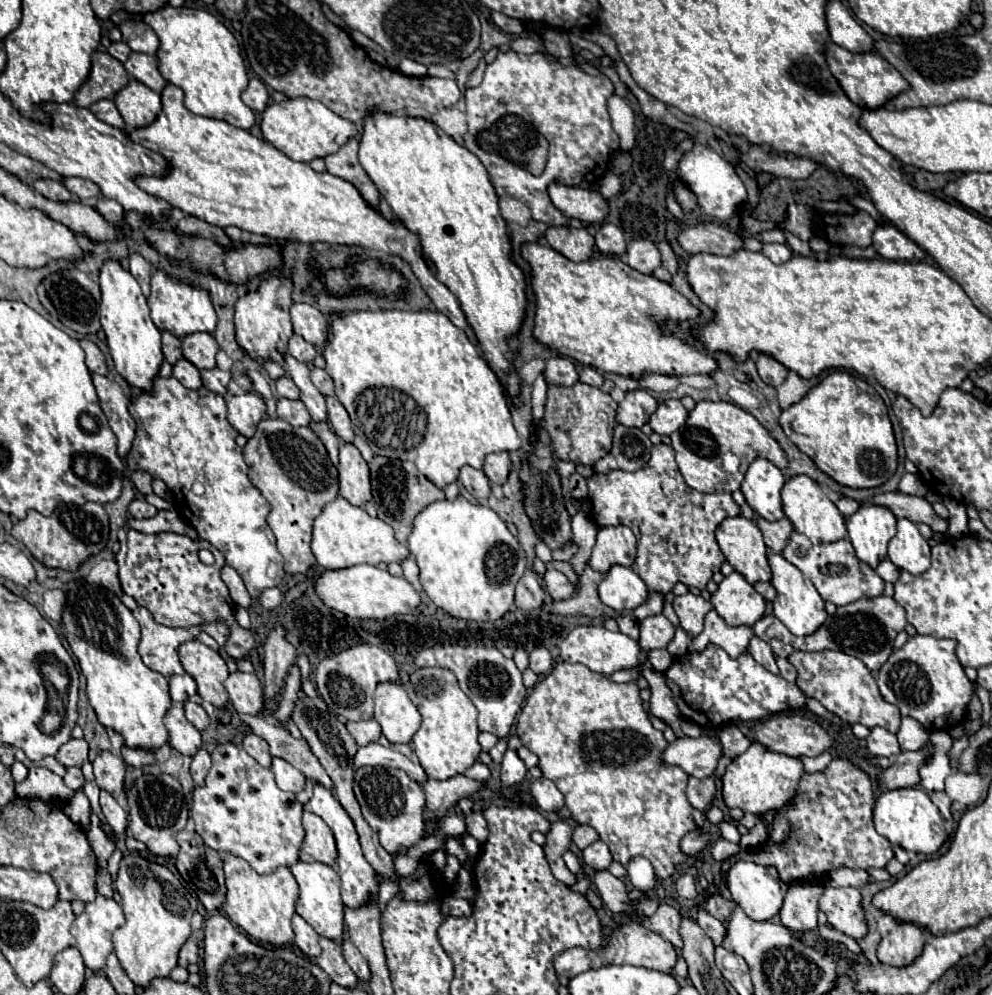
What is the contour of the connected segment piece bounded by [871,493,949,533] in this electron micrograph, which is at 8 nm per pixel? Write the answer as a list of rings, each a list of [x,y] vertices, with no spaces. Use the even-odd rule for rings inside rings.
[[[883,493],[883,495],[875,495],[871,503],[889,507],[895,513],[895,517],[907,517],[913,523],[925,523],[937,533],[945,533],[949,527],[949,523],[941,519],[933,511],[931,503],[923,497],[913,497],[913,495],[903,495],[903,493]]]

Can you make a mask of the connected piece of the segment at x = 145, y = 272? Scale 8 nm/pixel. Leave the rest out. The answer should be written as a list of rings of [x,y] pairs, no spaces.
[[[131,255],[131,275],[141,285],[141,291],[145,297],[149,297],[149,279],[151,279],[151,265],[141,255]]]

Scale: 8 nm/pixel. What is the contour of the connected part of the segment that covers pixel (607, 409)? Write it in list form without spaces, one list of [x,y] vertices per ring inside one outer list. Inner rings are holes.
[[[577,381],[573,387],[549,385],[545,403],[545,431],[551,439],[551,453],[555,459],[571,461],[575,465],[593,467],[601,457],[611,451],[617,403],[611,395],[597,387]]]

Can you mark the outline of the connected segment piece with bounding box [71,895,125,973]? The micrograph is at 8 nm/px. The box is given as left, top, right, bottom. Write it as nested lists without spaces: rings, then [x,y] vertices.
[[[97,895],[87,903],[85,911],[71,925],[71,935],[77,939],[77,949],[91,971],[99,971],[113,951],[111,935],[125,923],[121,905],[113,897]]]

